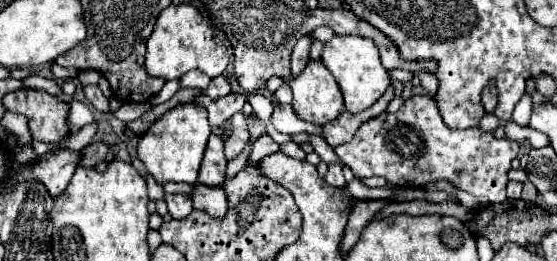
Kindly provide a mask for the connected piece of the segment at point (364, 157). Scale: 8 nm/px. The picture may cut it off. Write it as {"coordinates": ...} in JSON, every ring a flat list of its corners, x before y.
{"coordinates":[[413,95,397,113,381,113,363,123,349,143,335,147,335,153,357,179,377,175,397,187,423,187,429,181,445,179,457,189,487,197,489,203,501,203,507,199,507,171,519,153,519,143,495,139,477,127,465,131,449,129,433,97]]}

